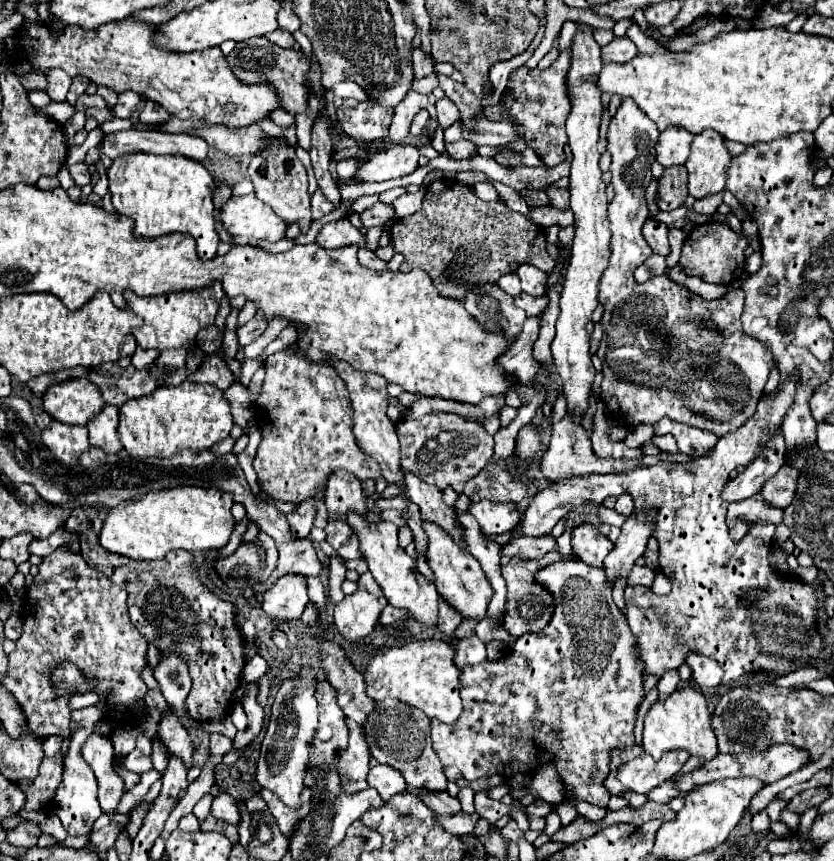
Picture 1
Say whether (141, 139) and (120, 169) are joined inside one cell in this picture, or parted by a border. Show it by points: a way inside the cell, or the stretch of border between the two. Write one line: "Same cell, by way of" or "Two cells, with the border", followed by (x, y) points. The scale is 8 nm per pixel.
Two cells, with the border (114, 161), (121, 159), (121, 156), (130, 155), (133, 152), (148, 152), (158, 155), (181, 155), (201, 162)

